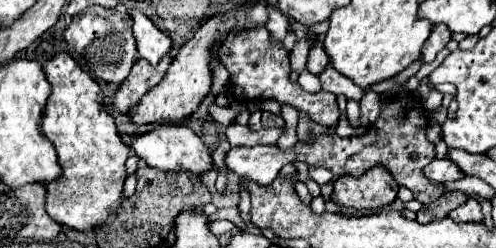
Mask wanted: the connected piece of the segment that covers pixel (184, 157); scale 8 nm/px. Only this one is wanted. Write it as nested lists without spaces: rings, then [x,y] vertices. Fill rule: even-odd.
[[[158,125],[152,133],[132,137],[132,149],[136,155],[146,161],[148,167],[154,167],[164,173],[192,173],[192,175],[202,175],[212,169],[212,157],[210,149],[202,143],[202,139],[186,125]]]

